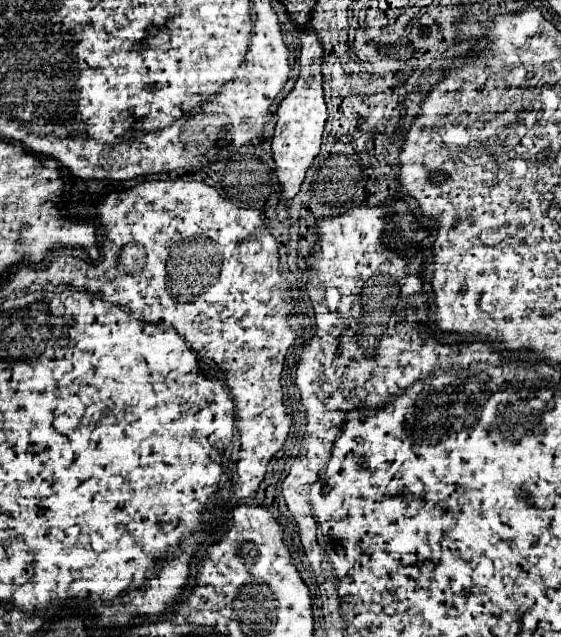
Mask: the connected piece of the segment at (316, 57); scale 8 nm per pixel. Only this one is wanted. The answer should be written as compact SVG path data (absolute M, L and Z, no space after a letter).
M311 28L299 30L299 40L301 40L301 60L299 60L301 72L299 72L299 78L297 78L293 90L279 104L277 126L275 126L273 140L271 140L275 174L277 174L277 180L281 184L281 200L283 202L289 202L299 192L299 186L305 178L307 168L311 166L311 162L319 154L321 134L323 134L323 126L327 120L327 108L325 108L323 88L321 88L321 84L323 84L323 76L321 76L323 50L321 50L321 44L317 40L317 34Z

